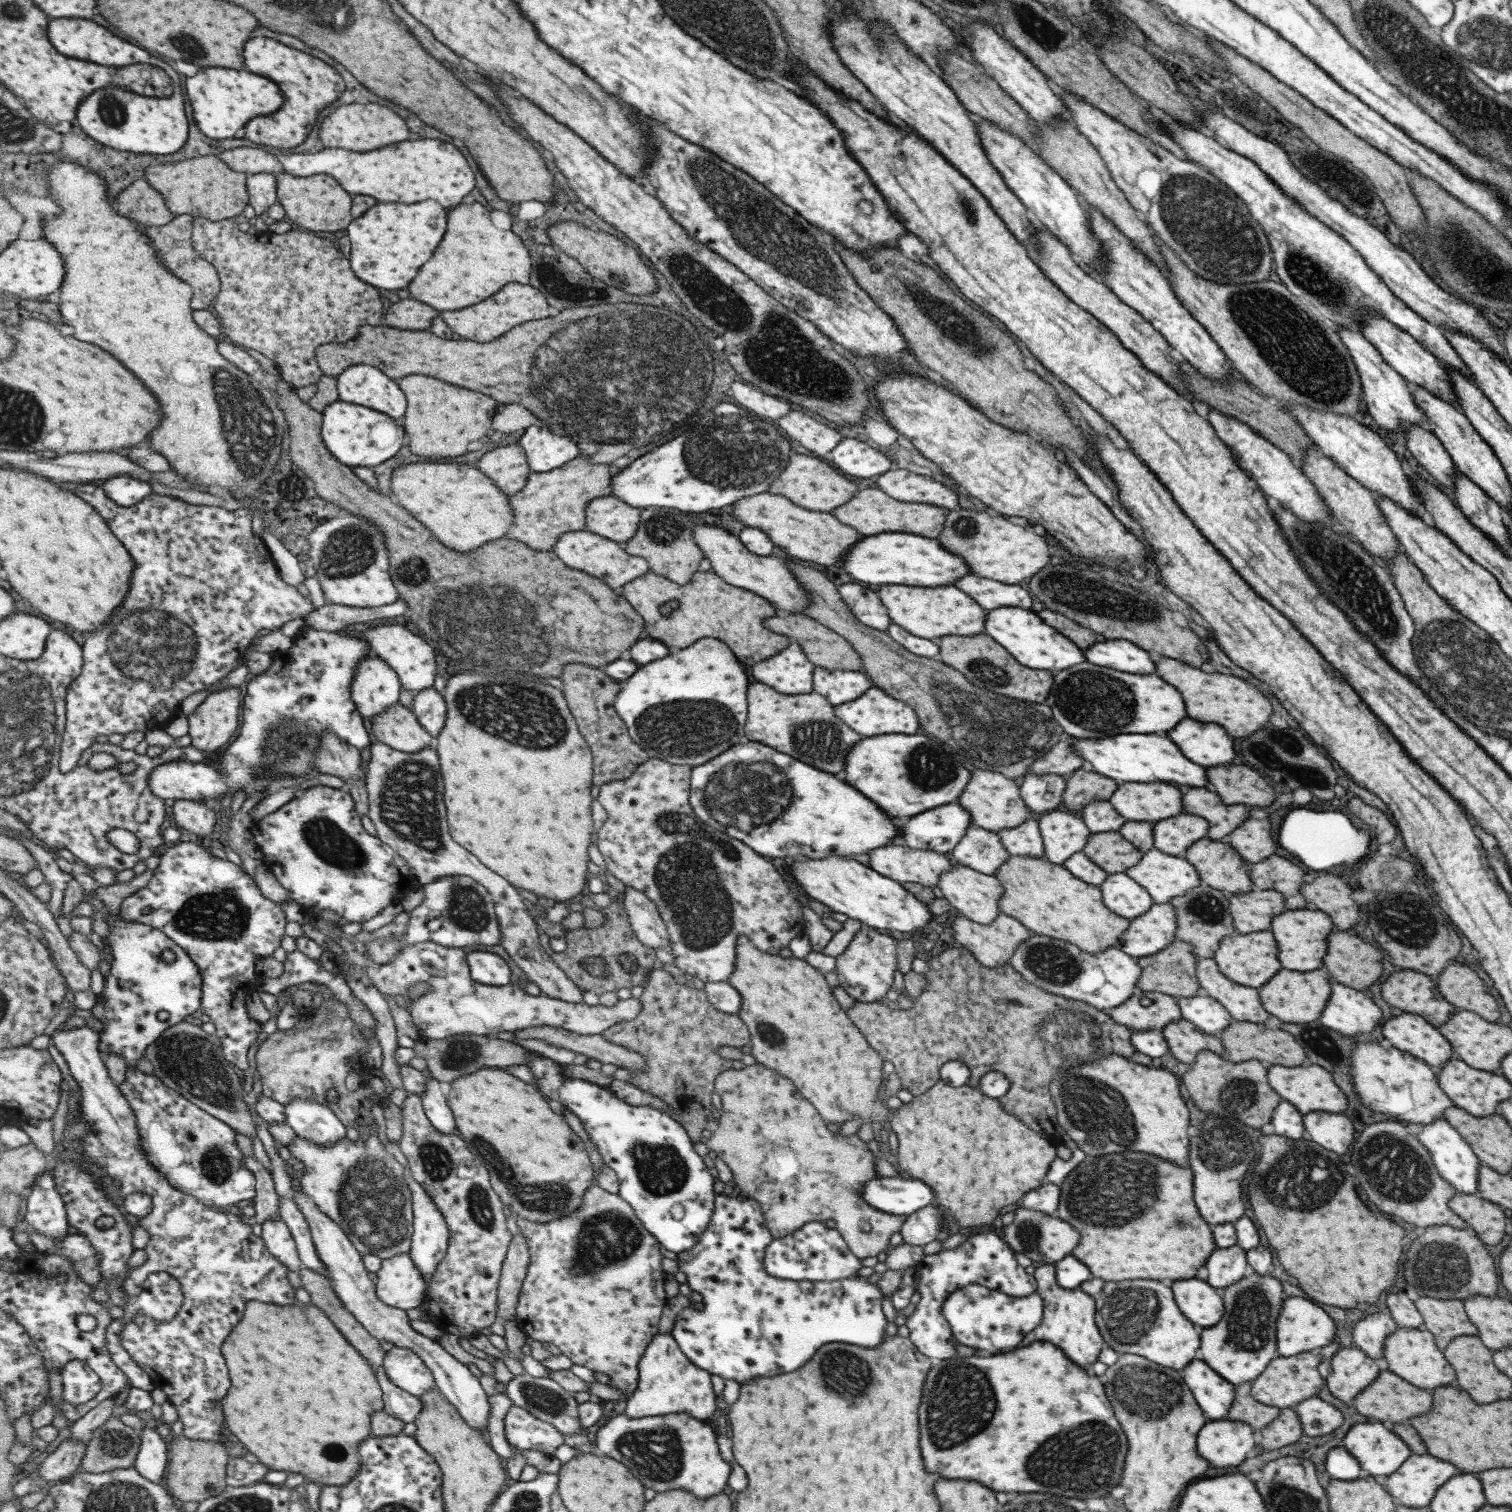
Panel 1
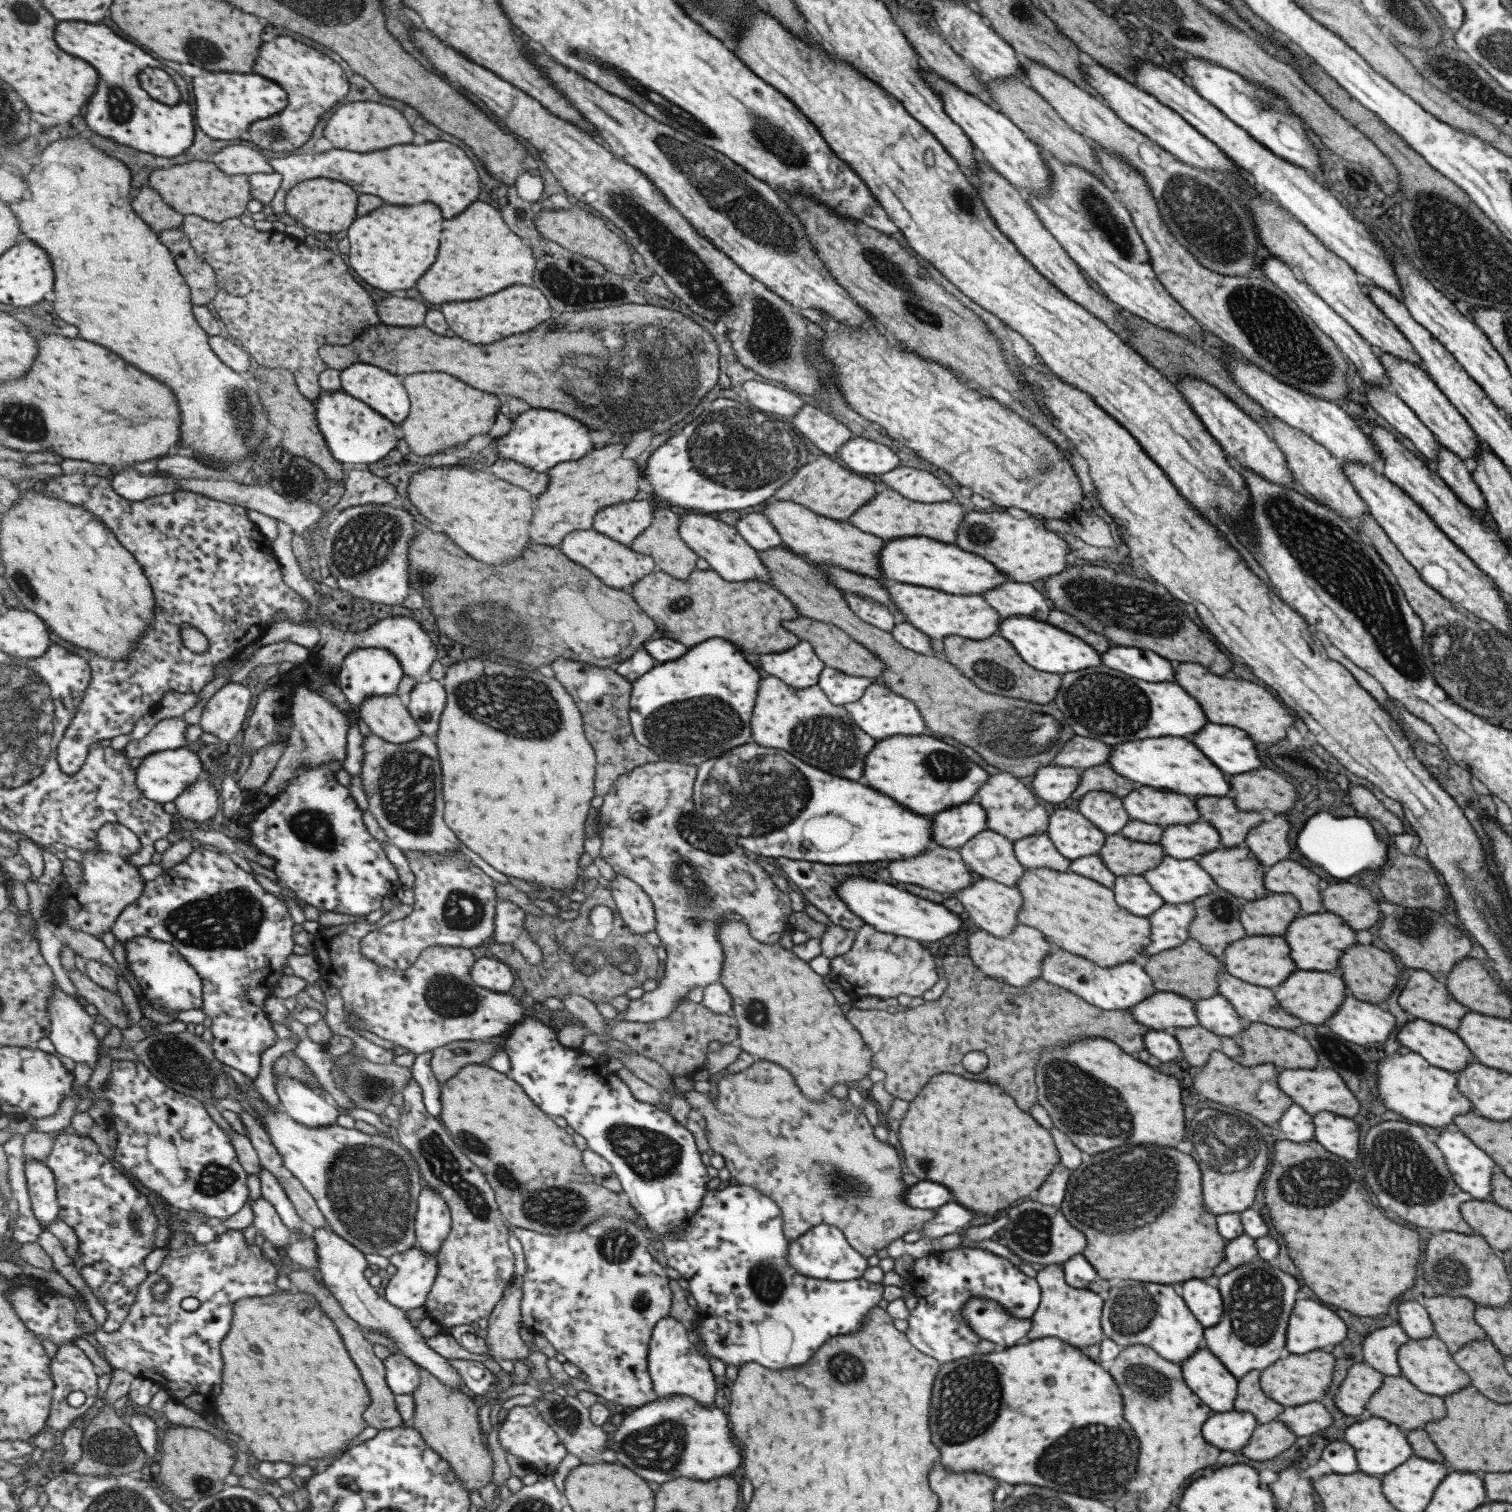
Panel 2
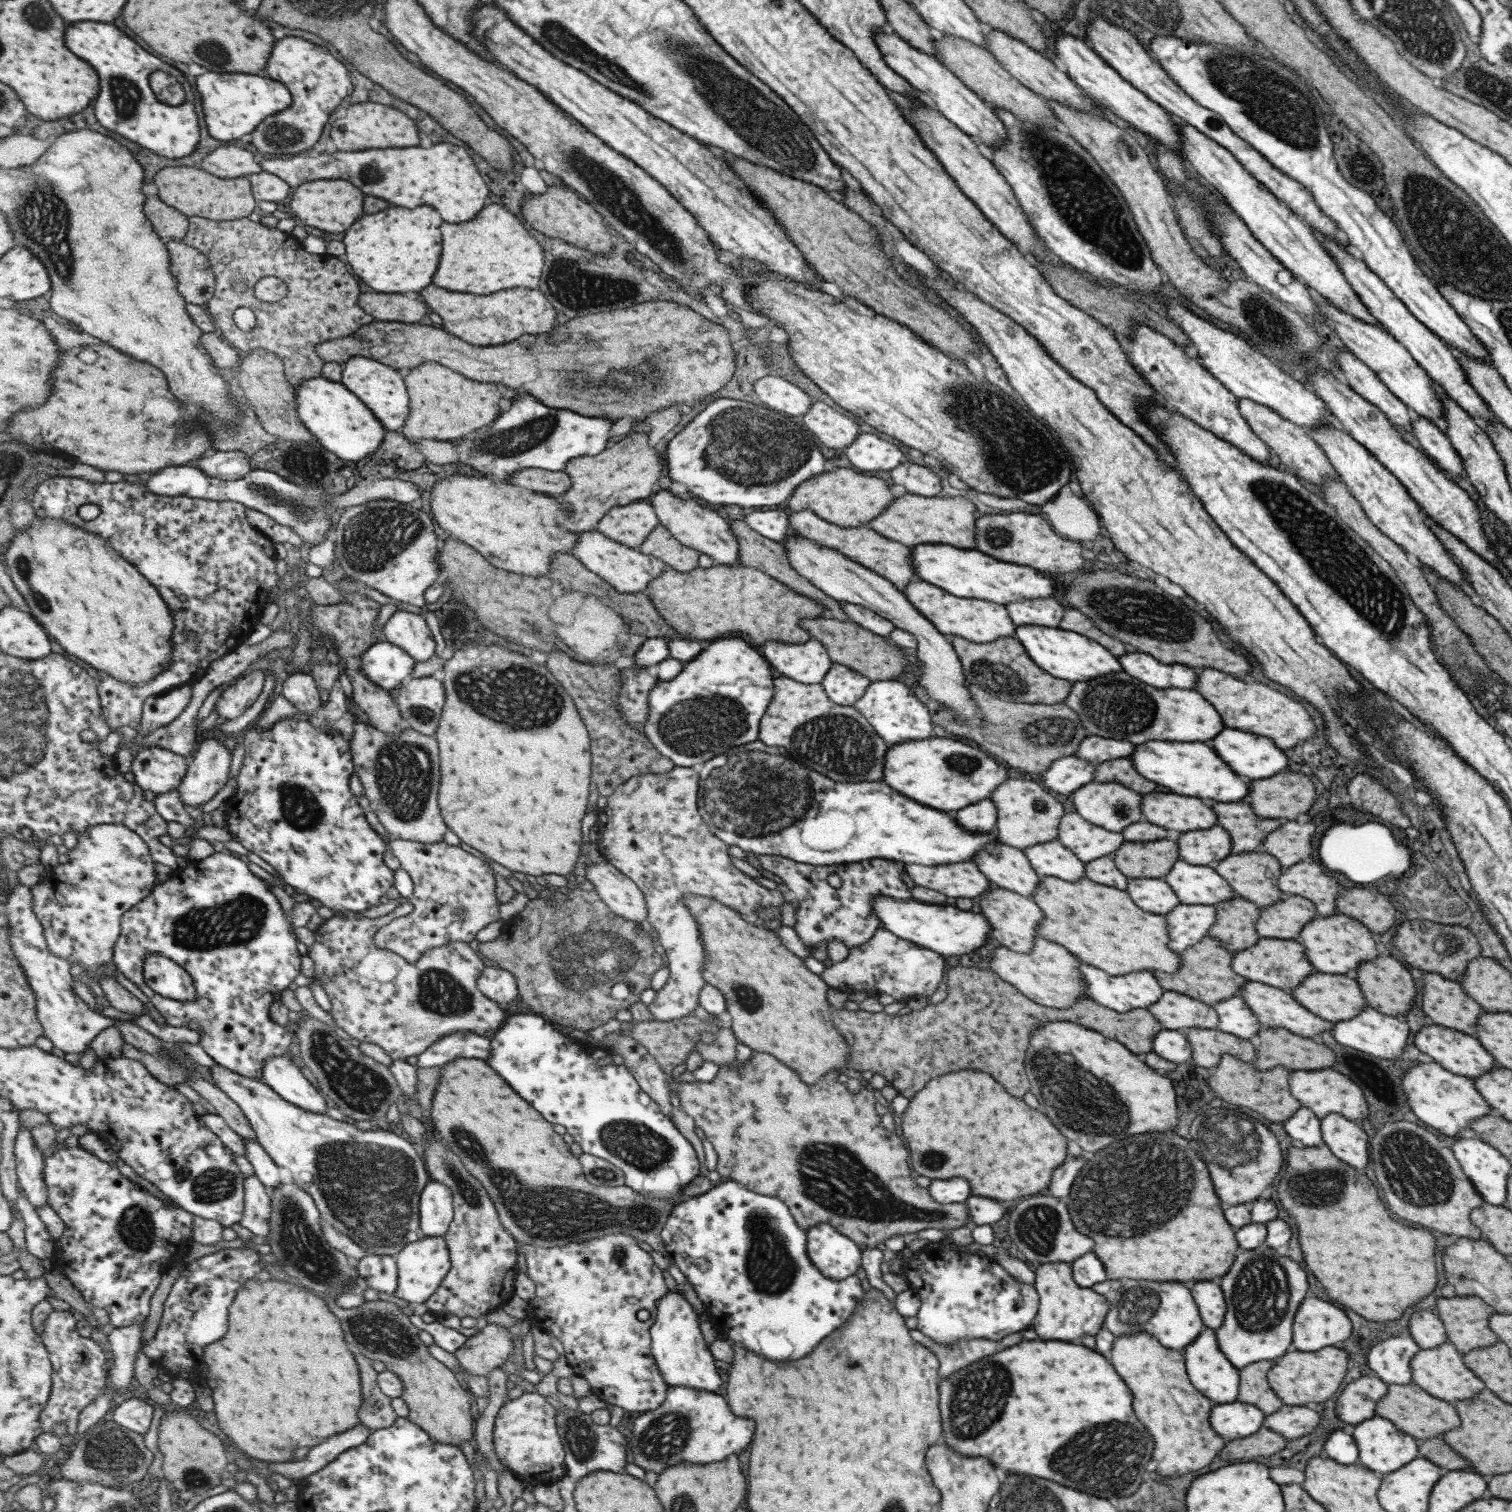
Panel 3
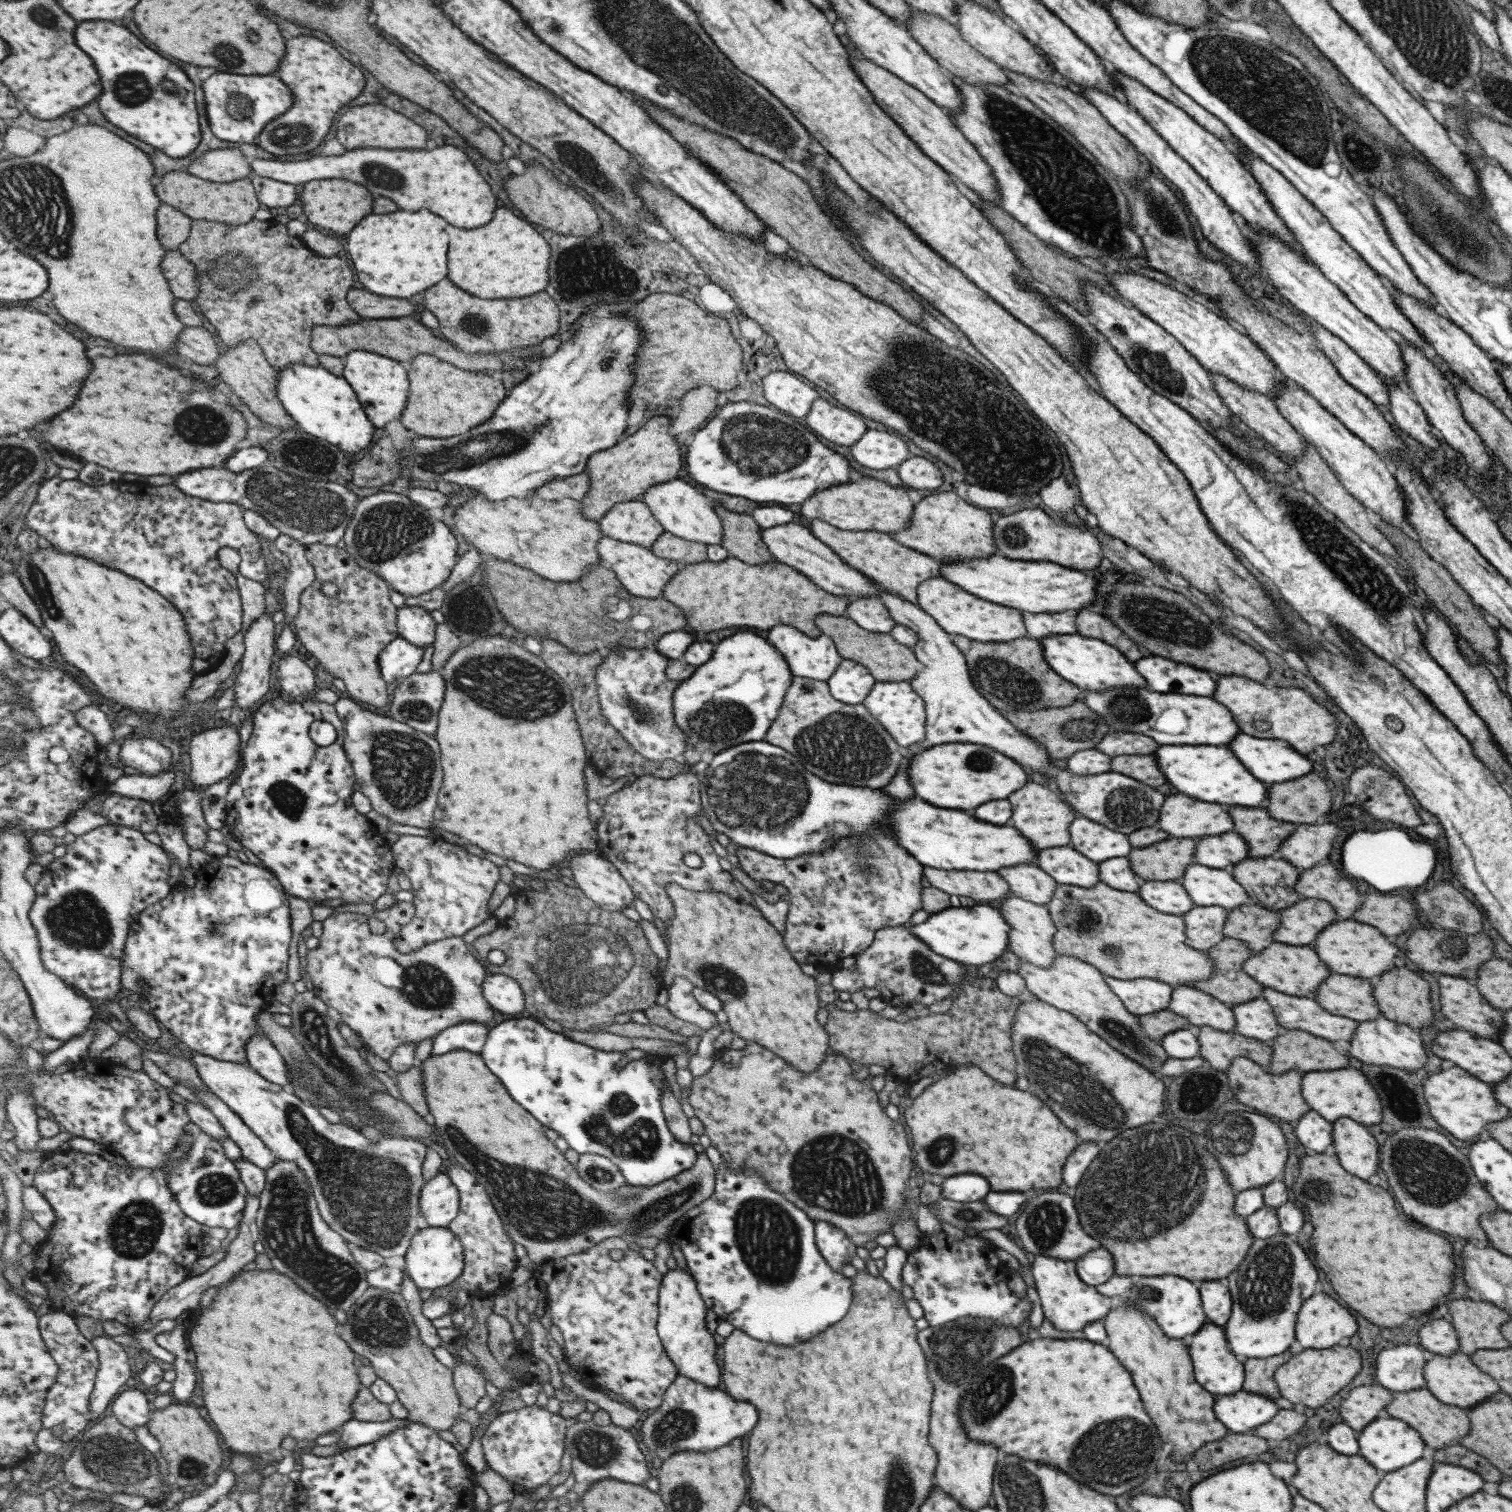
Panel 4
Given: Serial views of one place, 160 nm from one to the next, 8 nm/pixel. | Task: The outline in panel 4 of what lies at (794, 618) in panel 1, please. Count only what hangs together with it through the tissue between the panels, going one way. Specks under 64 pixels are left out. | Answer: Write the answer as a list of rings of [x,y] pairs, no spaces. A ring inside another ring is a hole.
[[[823,613],[815,617],[814,623],[823,635],[834,642],[842,659],[858,662],[869,671],[869,676],[874,681],[911,681],[922,669],[922,664],[915,658],[912,647],[899,644],[889,633],[866,631],[843,615]]]

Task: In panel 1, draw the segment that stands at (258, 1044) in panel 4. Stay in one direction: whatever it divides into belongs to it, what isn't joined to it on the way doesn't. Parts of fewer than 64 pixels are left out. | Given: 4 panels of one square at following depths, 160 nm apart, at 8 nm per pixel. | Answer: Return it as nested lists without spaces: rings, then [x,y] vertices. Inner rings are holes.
[[[303,1097],[293,1099],[292,1103],[286,1106],[286,1122],[295,1134],[321,1146],[333,1146],[347,1136],[347,1125],[326,1105],[326,1102],[321,1104],[319,1101]]]

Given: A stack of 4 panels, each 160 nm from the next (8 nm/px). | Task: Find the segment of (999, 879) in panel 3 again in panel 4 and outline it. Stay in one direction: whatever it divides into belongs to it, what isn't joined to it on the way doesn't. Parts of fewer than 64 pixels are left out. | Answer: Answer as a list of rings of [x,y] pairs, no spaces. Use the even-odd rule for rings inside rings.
[[[1016,864],[996,870],[1009,885],[1010,896],[1022,898],[1035,904],[1044,905],[1049,902],[1056,882],[1045,874],[1036,864]]]

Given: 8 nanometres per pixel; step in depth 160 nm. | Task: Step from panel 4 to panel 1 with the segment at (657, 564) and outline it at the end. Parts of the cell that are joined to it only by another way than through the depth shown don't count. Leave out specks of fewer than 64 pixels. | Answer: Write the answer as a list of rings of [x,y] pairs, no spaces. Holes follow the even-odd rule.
[[[585,529],[561,535],[559,542],[557,542],[553,550],[571,568],[601,579],[612,589],[620,591],[626,584],[631,583],[632,580],[640,579],[641,576],[647,575],[652,570],[652,565],[649,564],[645,557],[629,554],[623,545]]]

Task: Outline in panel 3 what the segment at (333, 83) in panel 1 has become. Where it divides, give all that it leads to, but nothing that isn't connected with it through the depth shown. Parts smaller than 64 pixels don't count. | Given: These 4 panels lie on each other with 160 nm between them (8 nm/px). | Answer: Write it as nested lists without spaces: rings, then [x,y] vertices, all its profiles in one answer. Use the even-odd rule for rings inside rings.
[[[289,36],[277,42],[267,72],[269,76],[273,76],[273,80],[281,80],[283,84],[289,84],[289,90],[293,92],[293,100],[295,100],[289,112],[281,112],[273,116],[273,126],[277,128],[271,128],[271,118],[269,118],[265,120],[265,124],[261,124],[261,128],[256,128],[253,132],[251,143],[261,150],[261,153],[267,155],[271,154],[271,150],[279,150],[279,152],[283,150],[289,154],[311,150],[321,140],[321,134],[331,114],[355,90],[351,70],[337,56],[333,56],[327,48],[297,36]],[[271,130],[273,132],[279,130],[279,134],[271,138]]]

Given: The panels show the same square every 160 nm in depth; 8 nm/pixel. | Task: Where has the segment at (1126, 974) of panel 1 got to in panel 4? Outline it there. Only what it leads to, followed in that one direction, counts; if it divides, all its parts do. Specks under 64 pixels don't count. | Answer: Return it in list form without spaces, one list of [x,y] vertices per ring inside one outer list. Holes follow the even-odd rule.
[[[1109,976],[1104,979],[1125,1010],[1136,1016],[1165,1010],[1173,989],[1172,985],[1153,979],[1119,980]]]

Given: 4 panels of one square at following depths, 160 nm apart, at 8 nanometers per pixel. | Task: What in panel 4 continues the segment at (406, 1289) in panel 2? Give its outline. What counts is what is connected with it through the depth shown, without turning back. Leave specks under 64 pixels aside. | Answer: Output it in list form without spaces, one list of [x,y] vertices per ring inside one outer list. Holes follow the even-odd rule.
[[[424,1224],[420,1232],[413,1237],[408,1254],[405,1256],[405,1270],[415,1281],[419,1290],[445,1287],[453,1284],[465,1270],[465,1247],[449,1228],[431,1228]]]

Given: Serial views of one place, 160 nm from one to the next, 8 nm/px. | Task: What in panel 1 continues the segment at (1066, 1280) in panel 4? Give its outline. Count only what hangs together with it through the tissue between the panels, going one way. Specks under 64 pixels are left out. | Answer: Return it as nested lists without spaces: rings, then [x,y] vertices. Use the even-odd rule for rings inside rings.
[[[1050,1264],[1036,1265],[1034,1273],[1036,1282],[1036,1295],[1042,1301],[1041,1322],[1023,1338],[1023,1344],[1031,1344],[1033,1341],[1043,1341],[1055,1344],[1065,1356],[1075,1362],[1081,1368],[1089,1368],[1090,1364],[1097,1360],[1099,1351],[1105,1346],[1104,1339],[1098,1331],[1094,1321],[1096,1312],[1095,1302],[1091,1295],[1084,1294],[1079,1289],[1063,1289],[1055,1278],[1055,1269]]]

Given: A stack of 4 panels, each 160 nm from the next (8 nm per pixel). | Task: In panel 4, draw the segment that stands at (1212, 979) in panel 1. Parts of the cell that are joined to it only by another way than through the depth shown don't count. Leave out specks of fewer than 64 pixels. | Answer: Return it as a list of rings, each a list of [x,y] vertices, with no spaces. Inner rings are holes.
[[[1262,987],[1263,997],[1275,1012],[1277,1024],[1284,1029],[1308,1032],[1319,1039],[1333,1042],[1349,1040],[1357,1026],[1357,1021],[1344,1016],[1327,1014],[1314,1000],[1307,997],[1289,996]]]

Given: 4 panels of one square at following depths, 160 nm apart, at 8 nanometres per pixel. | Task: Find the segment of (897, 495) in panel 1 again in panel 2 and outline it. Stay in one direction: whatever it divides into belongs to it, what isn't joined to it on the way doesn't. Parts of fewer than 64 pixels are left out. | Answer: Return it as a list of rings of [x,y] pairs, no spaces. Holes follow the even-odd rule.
[[[897,466],[881,476],[881,482],[913,502],[954,502],[953,493],[933,474],[913,467]]]

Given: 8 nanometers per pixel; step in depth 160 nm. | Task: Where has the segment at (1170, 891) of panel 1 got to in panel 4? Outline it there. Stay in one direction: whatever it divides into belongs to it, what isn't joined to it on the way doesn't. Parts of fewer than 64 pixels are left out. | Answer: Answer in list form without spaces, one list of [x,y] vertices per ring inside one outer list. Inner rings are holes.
[[[1191,864],[1178,882],[1195,907],[1219,906],[1229,910],[1249,901],[1247,893],[1233,880],[1229,870]]]

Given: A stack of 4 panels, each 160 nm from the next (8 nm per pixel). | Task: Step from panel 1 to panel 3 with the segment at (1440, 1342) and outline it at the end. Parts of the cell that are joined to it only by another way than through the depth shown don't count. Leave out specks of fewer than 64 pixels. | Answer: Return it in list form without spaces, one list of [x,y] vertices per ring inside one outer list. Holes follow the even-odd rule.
[[[1469,1296],[1439,1298],[1435,1308],[1445,1327],[1447,1342],[1455,1347],[1459,1355],[1495,1344],[1498,1340],[1487,1322],[1494,1310],[1486,1302]]]

